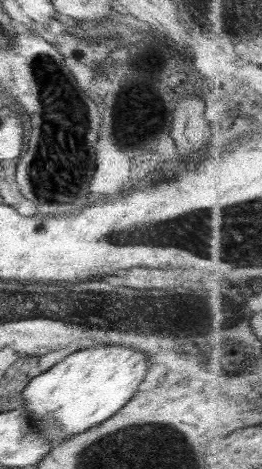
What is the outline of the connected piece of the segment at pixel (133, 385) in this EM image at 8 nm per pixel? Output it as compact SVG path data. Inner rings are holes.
M101 345L76 350L66 355L66 358L63 358L58 364L42 371L42 374L32 375L24 386L21 399L27 421L41 436L47 438L47 443L52 449L65 438L82 434L118 412L136 394L138 385L142 382L146 372L146 364L145 354L128 346Z

